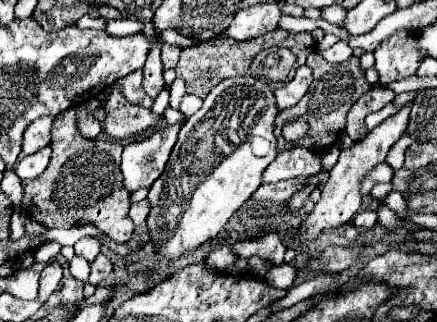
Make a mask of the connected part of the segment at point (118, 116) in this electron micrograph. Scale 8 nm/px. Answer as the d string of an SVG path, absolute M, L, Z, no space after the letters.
M115 90L105 104L105 132L111 138L129 140L159 120L161 116L155 116L151 110L127 102L119 90Z

